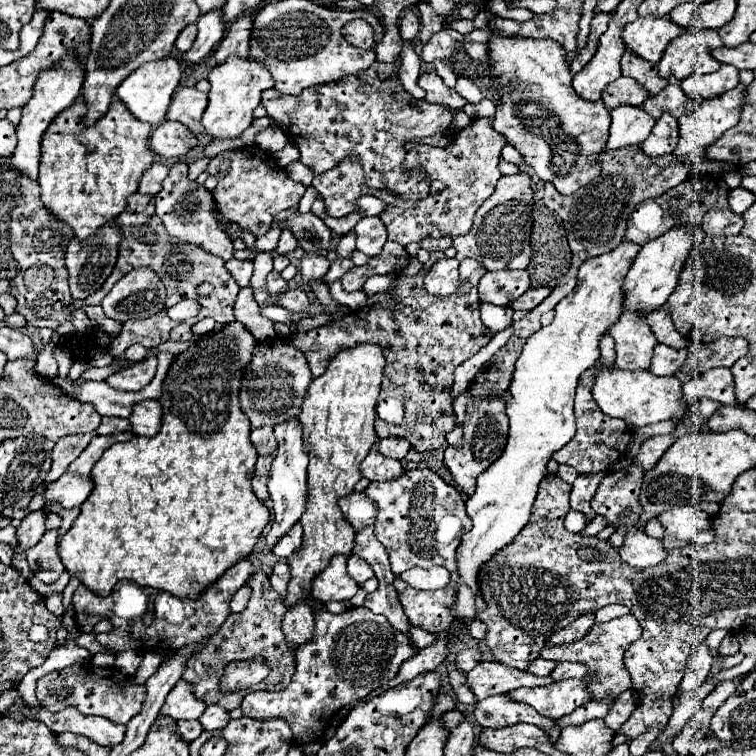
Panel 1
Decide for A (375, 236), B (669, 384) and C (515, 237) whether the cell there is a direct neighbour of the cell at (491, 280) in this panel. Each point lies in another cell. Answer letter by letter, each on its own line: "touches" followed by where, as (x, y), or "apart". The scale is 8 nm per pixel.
A: apart
B: apart
C: touches (507, 269)

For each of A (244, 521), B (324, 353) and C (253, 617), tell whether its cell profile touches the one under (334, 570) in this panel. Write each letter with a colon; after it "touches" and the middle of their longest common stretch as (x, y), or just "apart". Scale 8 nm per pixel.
A: apart
B: apart
C: apart

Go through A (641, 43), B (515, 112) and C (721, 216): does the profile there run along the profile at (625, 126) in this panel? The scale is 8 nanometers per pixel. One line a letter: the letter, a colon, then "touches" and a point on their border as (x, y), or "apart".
A: apart
B: touches (608, 130)
C: apart

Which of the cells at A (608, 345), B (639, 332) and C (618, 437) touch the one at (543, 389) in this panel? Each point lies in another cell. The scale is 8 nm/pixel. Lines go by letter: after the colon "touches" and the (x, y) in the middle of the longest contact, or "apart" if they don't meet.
A: touches (600, 349)
B: touches (615, 324)
C: touches (573, 411)

